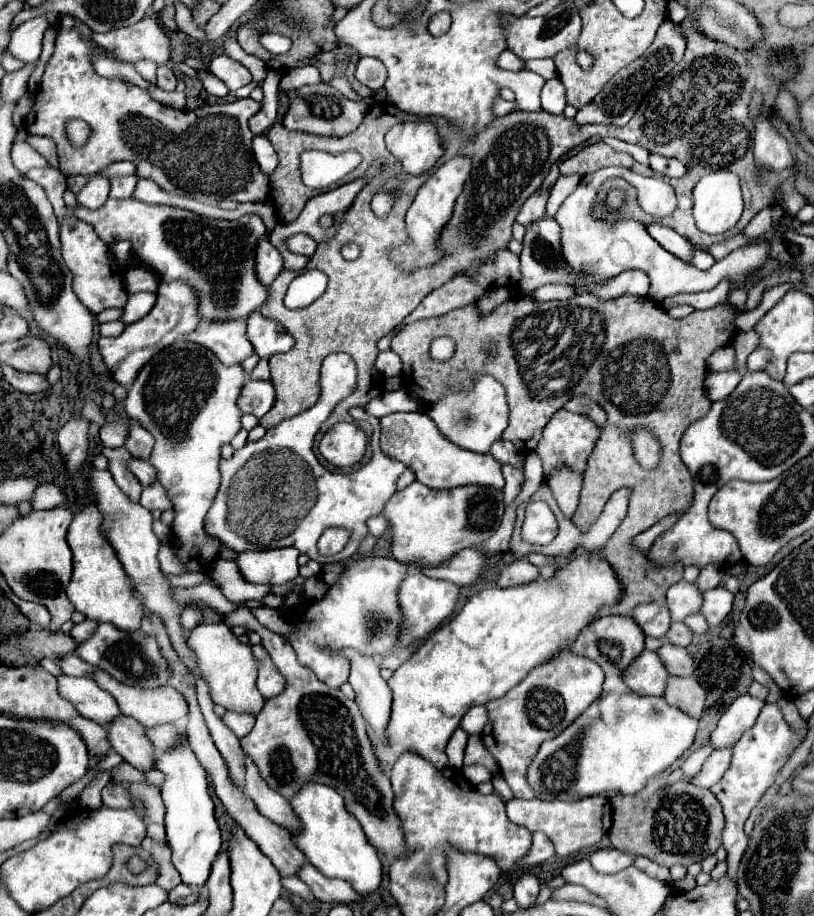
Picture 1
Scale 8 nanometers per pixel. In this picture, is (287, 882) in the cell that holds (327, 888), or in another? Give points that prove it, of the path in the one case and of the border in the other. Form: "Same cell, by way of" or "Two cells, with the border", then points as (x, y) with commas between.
Two cells, with the border (296, 876), (309, 886), (309, 889), (313, 892), (315, 899)

